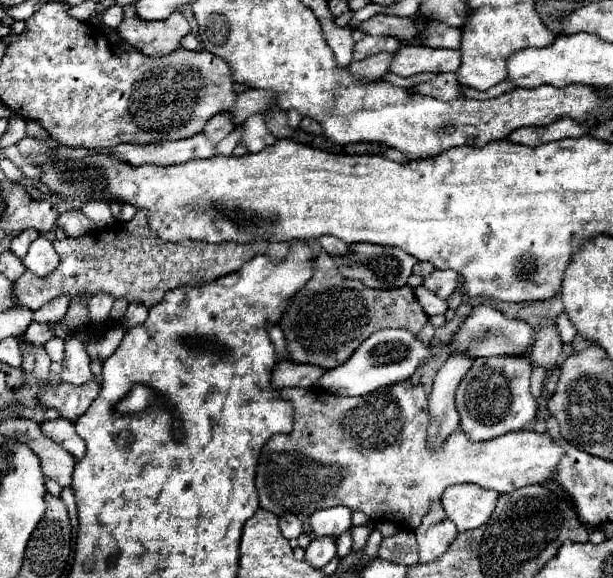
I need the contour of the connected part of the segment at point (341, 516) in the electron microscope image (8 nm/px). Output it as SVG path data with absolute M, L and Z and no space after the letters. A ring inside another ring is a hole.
M330 507L310 515L308 523L316 537L326 537L326 535L340 537L344 531L352 527L350 517L352 517L352 511L348 511L346 507Z

